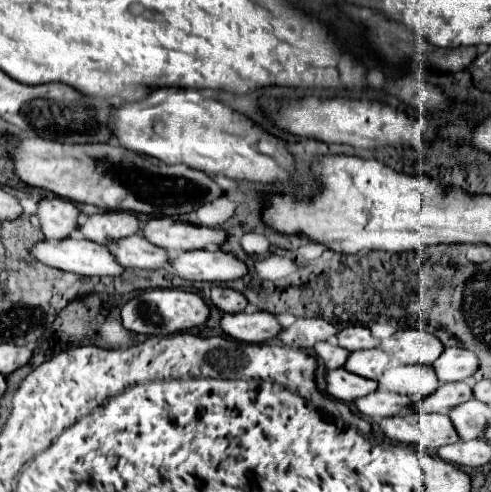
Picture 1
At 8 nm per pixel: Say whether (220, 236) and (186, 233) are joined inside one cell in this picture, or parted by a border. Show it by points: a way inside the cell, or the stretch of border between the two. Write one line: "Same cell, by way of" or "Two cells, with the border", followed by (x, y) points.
Same cell, by way of (203, 239)

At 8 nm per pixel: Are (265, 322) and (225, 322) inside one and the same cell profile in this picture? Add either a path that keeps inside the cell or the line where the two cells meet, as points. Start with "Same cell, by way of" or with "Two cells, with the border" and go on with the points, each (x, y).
Same cell, by way of (245, 319)

